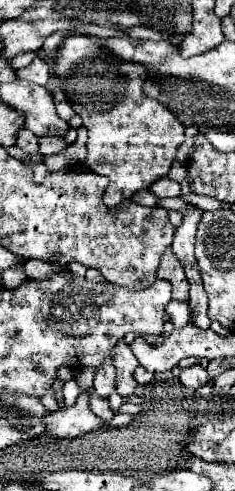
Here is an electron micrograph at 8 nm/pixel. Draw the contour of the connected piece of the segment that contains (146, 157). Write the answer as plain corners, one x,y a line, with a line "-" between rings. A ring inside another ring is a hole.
70,35
62,41
58,49
54,75
64,79
64,85
60,89
66,93
66,99
72,105
74,113
82,117
84,127
88,129
86,165
94,173
106,175
110,179
104,191
106,207
118,207
124,199
130,199
140,189
148,189
156,179
162,179
168,173
176,159
178,145
186,139
184,125
178,123
178,119
162,103
150,99
144,93
146,67
142,67
140,63
126,63
124,59
114,59
110,51
102,51
102,43
96,37

